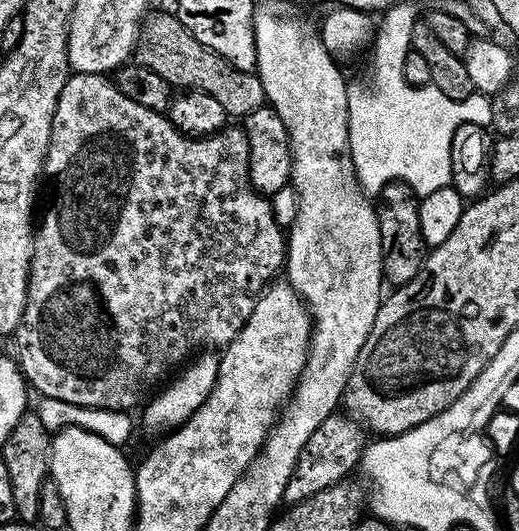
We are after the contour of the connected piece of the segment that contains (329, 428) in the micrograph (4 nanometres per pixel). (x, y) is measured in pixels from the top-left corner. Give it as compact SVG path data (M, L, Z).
M348 416L328 418L319 428L319 432L311 436L307 448L303 448L303 456L299 456L299 464L287 484L285 502L294 507L319 496L319 492L327 492L332 486L342 485L348 479L345 477L353 469L356 471L360 467L366 445L367 434L361 423L353 421Z

